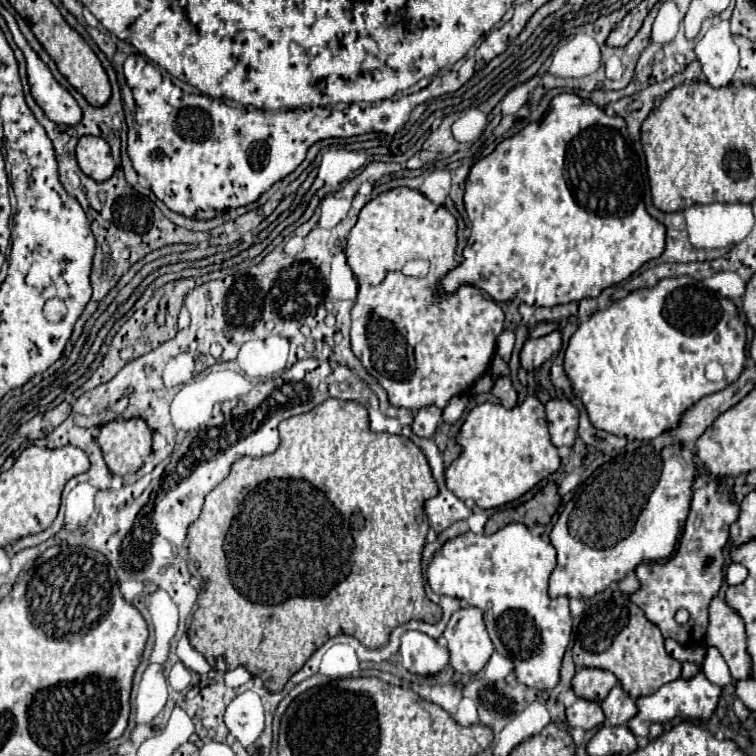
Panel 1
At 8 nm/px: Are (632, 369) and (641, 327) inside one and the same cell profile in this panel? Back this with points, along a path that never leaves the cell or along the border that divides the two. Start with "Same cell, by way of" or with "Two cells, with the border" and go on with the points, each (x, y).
Same cell, by way of (628, 368), (636, 352)

